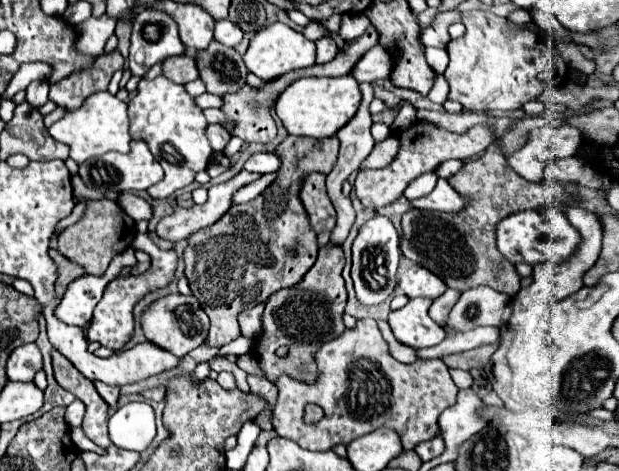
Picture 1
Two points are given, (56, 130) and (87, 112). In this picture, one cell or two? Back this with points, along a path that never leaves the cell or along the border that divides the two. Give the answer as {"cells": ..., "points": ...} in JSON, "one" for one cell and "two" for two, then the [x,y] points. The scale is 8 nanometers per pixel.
{"cells":"one","points":[[71,122]]}

